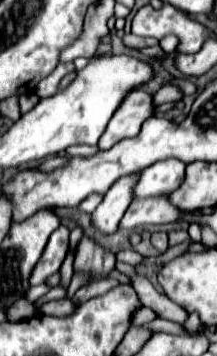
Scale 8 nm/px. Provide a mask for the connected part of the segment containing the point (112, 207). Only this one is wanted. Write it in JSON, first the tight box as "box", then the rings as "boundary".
{"box":[93,173,137,233],"boundary":[[[137,173],[117,179],[117,183],[113,183],[111,189],[105,193],[103,201],[93,211],[93,223],[97,229],[113,233],[119,227],[123,213],[133,201],[133,179],[137,179]]]}

